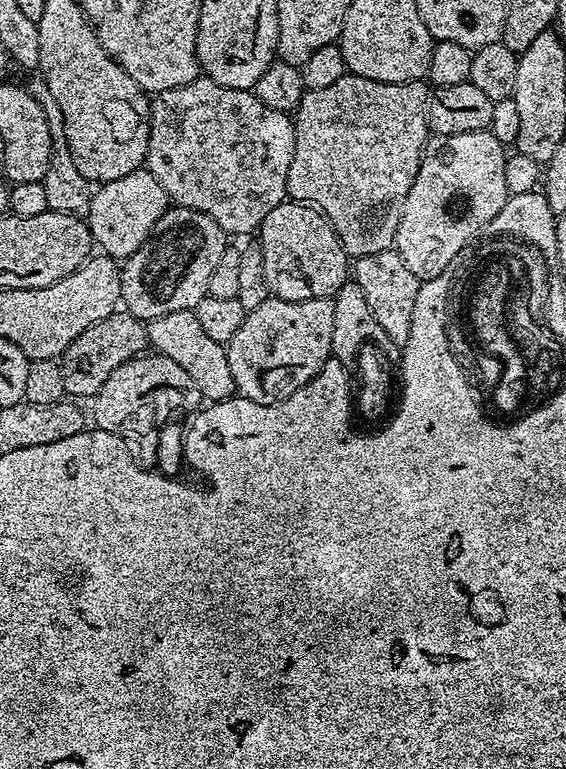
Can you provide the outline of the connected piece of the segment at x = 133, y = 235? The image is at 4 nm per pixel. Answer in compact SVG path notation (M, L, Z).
M147 167L134 170L134 174L114 178L114 182L99 185L91 193L86 211L88 229L92 231L95 247L117 262L127 260L152 237L158 218L162 218L169 206L170 201L162 182L158 182L158 178L154 178Z

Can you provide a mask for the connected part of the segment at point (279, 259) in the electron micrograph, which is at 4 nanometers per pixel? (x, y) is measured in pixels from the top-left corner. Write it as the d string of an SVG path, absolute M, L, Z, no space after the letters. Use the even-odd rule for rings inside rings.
M285 202L274 206L274 210L270 210L270 214L266 214L266 218L260 223L258 229L258 247L262 254L262 270L266 270L266 286L269 293L278 300L309 300L310 298L329 298L336 295L336 292L349 279L350 276L350 258L344 253L342 242L338 238L338 234L332 228L332 223L321 214L318 208L313 208L310 204L301 204L299 202Z

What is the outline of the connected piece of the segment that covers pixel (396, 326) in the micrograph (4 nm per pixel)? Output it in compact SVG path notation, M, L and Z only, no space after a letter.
M395 247L378 250L378 254L355 257L354 282L362 286L366 303L374 313L374 318L390 342L403 346L410 338L410 318L414 318L414 302L418 302L421 280L410 271L410 266L402 262L402 254Z

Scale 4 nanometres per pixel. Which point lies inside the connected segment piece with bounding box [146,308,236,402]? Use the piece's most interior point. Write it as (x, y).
(179, 336)

